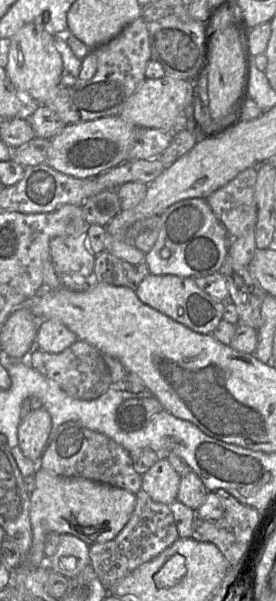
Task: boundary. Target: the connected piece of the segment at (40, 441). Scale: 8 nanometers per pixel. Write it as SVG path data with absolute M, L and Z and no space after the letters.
M44 408L32 410L20 421L18 446L32 462L38 464L49 443L52 429L50 413Z

